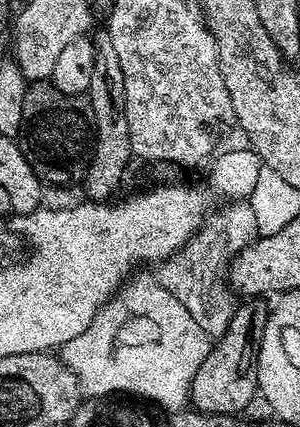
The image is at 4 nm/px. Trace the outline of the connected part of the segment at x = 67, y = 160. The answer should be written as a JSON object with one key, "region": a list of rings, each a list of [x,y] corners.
{"region":[[[51,80],[33,81],[22,103],[22,127],[18,140],[26,159],[45,186],[72,185],[83,178],[96,146],[96,124],[87,96],[63,93]]]}

